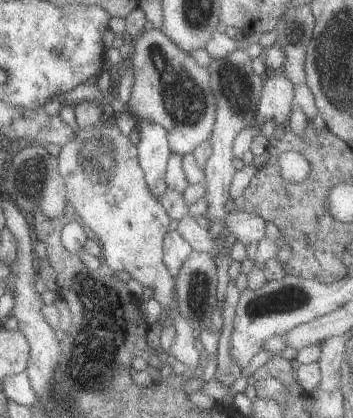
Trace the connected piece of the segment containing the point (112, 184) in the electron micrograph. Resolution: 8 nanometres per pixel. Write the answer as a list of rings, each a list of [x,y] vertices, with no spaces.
[[[103,120],[98,125],[77,130],[73,138],[60,147],[56,158],[57,172],[65,184],[67,203],[79,216],[82,228],[97,236],[101,262],[112,271],[127,272],[135,282],[152,290],[153,300],[169,316],[174,328],[173,343],[164,352],[187,368],[200,367],[202,349],[193,337],[193,326],[179,314],[179,304],[173,292],[174,277],[162,261],[162,240],[169,230],[170,218],[160,201],[151,196],[145,186],[136,146],[111,120]]]

